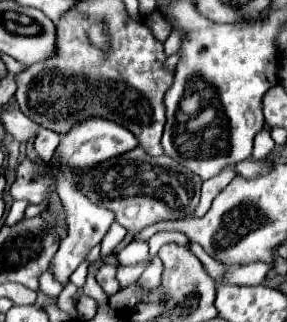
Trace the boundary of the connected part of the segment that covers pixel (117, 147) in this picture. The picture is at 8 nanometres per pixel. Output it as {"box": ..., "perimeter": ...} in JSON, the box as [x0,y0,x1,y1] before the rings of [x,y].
{"box":[49,116,137,286],"perimeter":[[[101,116],[87,118],[79,124],[75,124],[67,134],[63,134],[63,138],[61,138],[51,162],[49,162],[53,166],[53,172],[55,172],[55,178],[57,178],[55,192],[61,198],[61,204],[63,204],[63,210],[65,210],[65,216],[67,216],[67,230],[69,230],[67,238],[61,242],[61,248],[53,258],[53,264],[51,264],[49,272],[63,286],[67,286],[69,276],[87,258],[89,250],[103,240],[109,226],[115,222],[115,214],[111,214],[111,210],[93,204],[81,192],[81,188],[77,186],[77,178],[83,172],[87,172],[91,166],[95,166],[95,164],[99,164],[107,158],[119,156],[123,152],[129,152],[135,146],[137,146],[137,138],[125,126],[119,126],[117,122],[111,122],[107,118],[101,118]]]}

